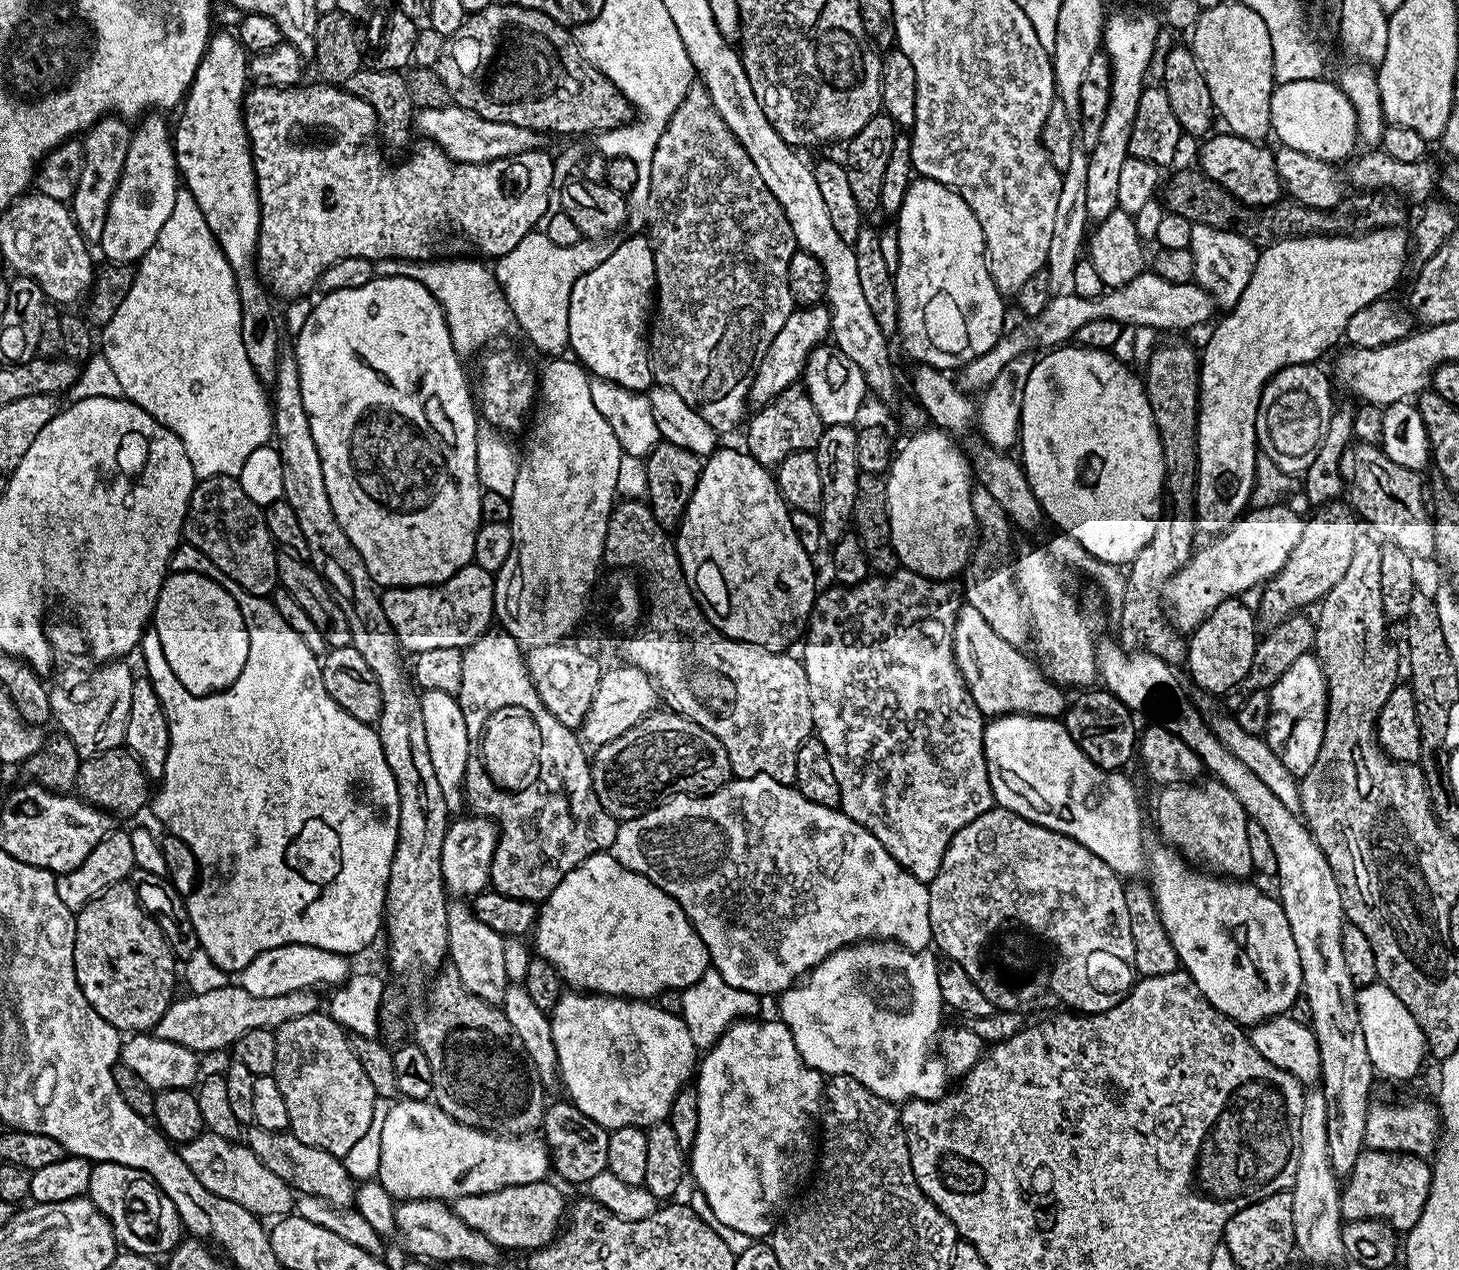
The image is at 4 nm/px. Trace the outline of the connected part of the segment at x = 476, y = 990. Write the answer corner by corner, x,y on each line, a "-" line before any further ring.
464,902
448,906
448,960
454,965
462,984
487,1004
499,1005
504,999
510,981
506,974
503,942
505,937
496,933
477,918
473,909

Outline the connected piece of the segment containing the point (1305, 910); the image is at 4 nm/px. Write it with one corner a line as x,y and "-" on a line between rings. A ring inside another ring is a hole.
1112,640
1099,641
1096,649
1096,662
1098,665
1098,676
1103,687
1118,697
1129,710
1136,708
1149,708
1155,719
1164,725
1170,734
1182,738
1190,750
1198,754
1201,765
1208,768
1215,779
1220,780
1242,802
1244,812
1248,815
1249,821
1262,830
1270,838
1270,846
1274,846
1274,858
1276,859
1276,876
1280,880
1280,892
1278,899
1284,908
1286,922
1290,922
1290,934
1294,934
1294,946
1298,946
1298,958
1302,966
1302,1000
1308,1003
1308,1012
1312,1015
1310,1027
1316,1035
1318,1050
1320,1051
1320,1079
1319,1083
1324,1089
1326,1098
1326,1146
1330,1146
1330,1162
1337,1177
1347,1178
1358,1161
1359,1154
1366,1145
1366,1118
1370,1107
1368,1095
1372,1092
1372,1076
1374,1069
1371,1064
1370,1055
1366,1050
1366,1040
1362,1034
1362,1025
1359,1021
1359,1010
1356,1005
1356,993
1358,991
1346,971
1346,962
1342,955
1342,930
1346,923
1344,907
1342,906
1342,894
1338,890
1338,878
1334,878
1334,870
1330,870
1330,862
1324,857
1324,852
1318,846
1318,842
1308,831
1304,822
1297,816
1297,813
1286,810
1278,798
1274,798
1273,792
1242,762
1242,758
1234,758
1226,746
1218,737
1212,734
1211,727
1206,720
1200,717
1200,712
1188,700
1180,700
1180,684
1176,681
1173,665
1167,664
1161,656
1147,650
1140,652
1123,652

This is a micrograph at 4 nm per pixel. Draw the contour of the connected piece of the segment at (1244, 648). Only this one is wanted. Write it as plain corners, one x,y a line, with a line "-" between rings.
1233,598
1219,604
1187,641
1186,669
1193,682
1204,692
1227,694
1238,682
1242,682
1242,678
1246,678
1246,670
1250,670
1250,662
1254,662
1254,650
1258,643
1256,632
1257,617
1244,605
1243,599

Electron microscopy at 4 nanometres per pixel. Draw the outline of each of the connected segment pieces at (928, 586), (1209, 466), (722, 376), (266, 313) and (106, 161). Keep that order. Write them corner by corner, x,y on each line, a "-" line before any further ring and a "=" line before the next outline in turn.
897,570
887,574
872,574
867,580
861,584
856,584
853,588
845,588
843,586
831,586
819,593
816,598
816,604
812,608
812,614
808,618
808,626
806,635
803,637
804,656
802,655
802,663
806,670
806,678
810,686
810,706
812,707
812,726
815,736
820,739
822,746
826,746
826,750
830,754
830,767
834,770
834,778
838,778
838,790
840,791
840,811
846,813
854,822
858,822
870,834
874,834
874,838
878,838
878,842
882,842
882,846
895,860
906,868
910,874
914,874
914,878
931,882
936,875
940,873
942,866
942,858
948,849
948,843
954,838
954,834
958,834
958,830
962,830
962,826
966,826
970,822
974,822
974,818
978,818
982,814
986,814
994,806
992,799
992,787
988,781
988,767
986,766
986,758
984,757
984,726
986,717
980,713
978,706
974,702
974,698
970,694
970,690
964,685
964,678
960,675
960,668
956,664
956,655
952,653
952,635
956,629
956,613
962,607
962,596
952,582
948,580
930,580
926,576
919,576
917,572
909,572
907,570
=
1403,227
1375,228
1373,232
1362,232
1355,236
1290,236
1280,240
1268,248
1259,249
1254,266
1254,274
1250,274
1250,282
1246,290
1242,290
1242,298
1227,313
1228,316
1212,332
1204,352
1199,357
1200,366
1200,411
1196,414
1196,526
1201,533
1219,534
1230,528
1235,520
1240,519
1249,507
1252,498
1252,488
1256,480
1256,460
1258,445
1256,443
1256,415
1260,405
1260,395
1275,372
1282,371
1286,366
1295,364
1310,364
1319,361
1320,355
1327,348
1332,348
1342,340
1347,330
1347,322
1357,314
1358,310
1370,306
1375,300
1387,297
1388,291
1400,280
1404,267
1410,261
1410,236
=
696,82
684,95
684,101
674,110
674,114
668,120
667,126
659,133
660,137
654,140
654,158
647,165
646,179
650,186
649,216
646,227
646,235
652,244
654,254
654,266
656,267
656,286
654,289
654,319
650,324
650,359
652,361
652,379
661,388
674,390
686,406
701,416
702,419
714,429
717,434
732,432
745,419
744,408
748,404
748,391
752,385
752,379
756,373
756,367
760,365
762,354
774,342
774,334
782,330
786,318
794,311
790,286
788,285
788,271
790,270
790,258
798,251
796,239
790,230
790,222
778,206
778,198
766,190
766,182
762,182
762,174
758,174
758,166
750,162
750,154
740,145
731,130
722,122
718,110
714,110
710,94
704,89
703,84
=
213,31
208,37
208,49
205,50
203,58
200,60
198,70
192,79
192,85
188,88
188,94
182,101
182,107
179,109
180,117
177,118
176,124
174,120
174,151
176,153
176,170
186,183
187,191
191,192
197,198
205,198
204,196
216,196
216,204
220,207
220,228
218,224
218,236
222,241
225,258
230,262
232,273
236,279
236,289
238,290
238,298
240,299
240,313
242,314
242,322
240,329
242,330
242,346
246,346
246,358
250,358
250,366
254,366
254,374
259,378
261,384
271,386
275,382
276,371
278,370
278,358
282,351
280,345
280,332
276,329
276,316
272,313
272,300
269,289
266,287
265,281
260,279
259,271
256,267
256,243
260,241
260,196
256,192
256,171
252,165
252,147
248,145
248,131
244,125
244,93
250,87
250,60
244,51
244,47
240,45
239,39
235,35
232,36
228,32
=
116,114
101,116
87,132
83,133
82,155
84,161
78,178
78,186
70,201
70,207
78,230
89,242
98,242
102,238
102,226
106,224
110,198
114,194
116,183
120,180
130,140
129,121

